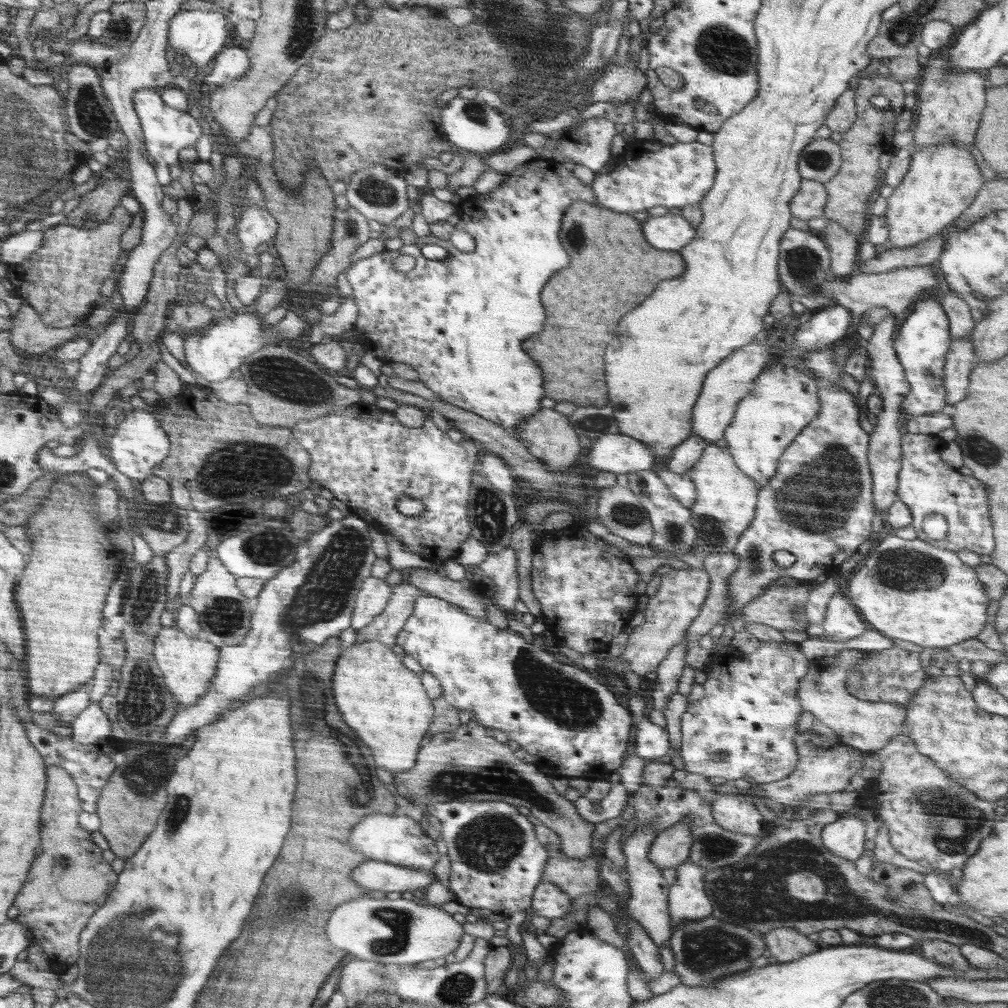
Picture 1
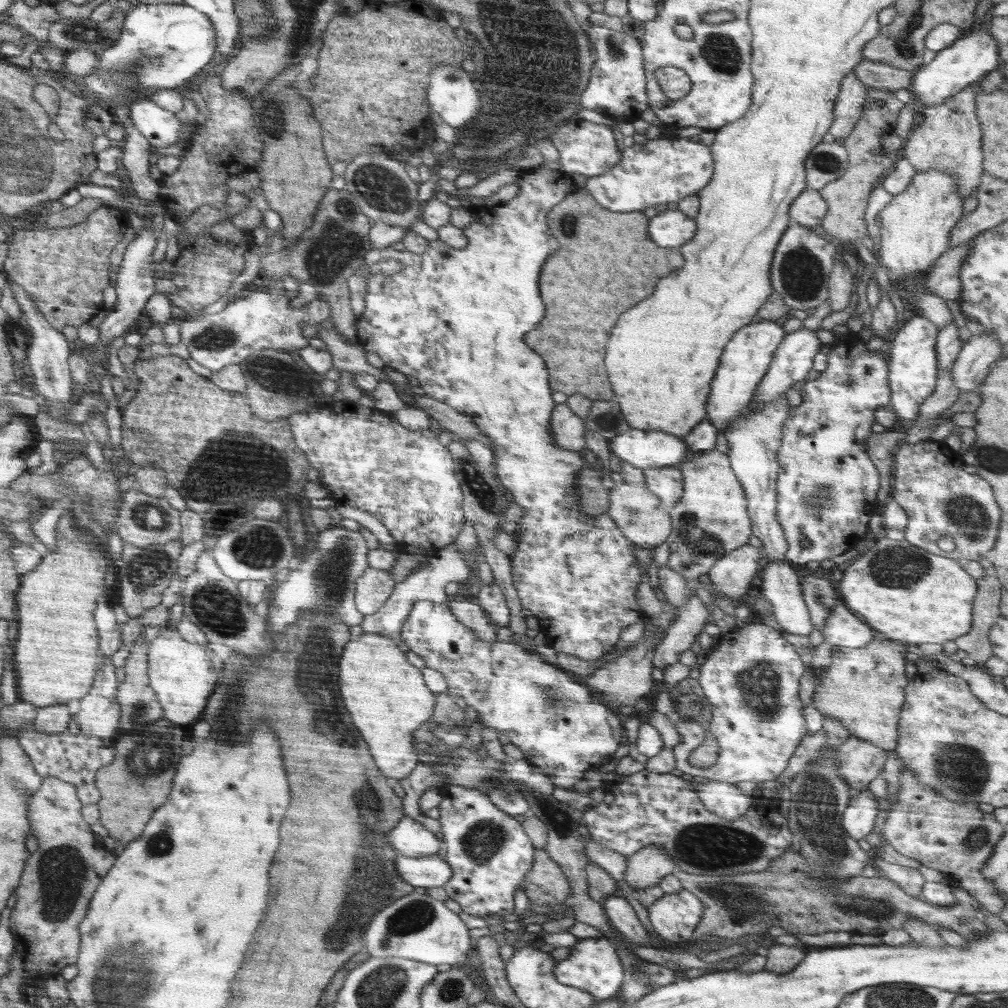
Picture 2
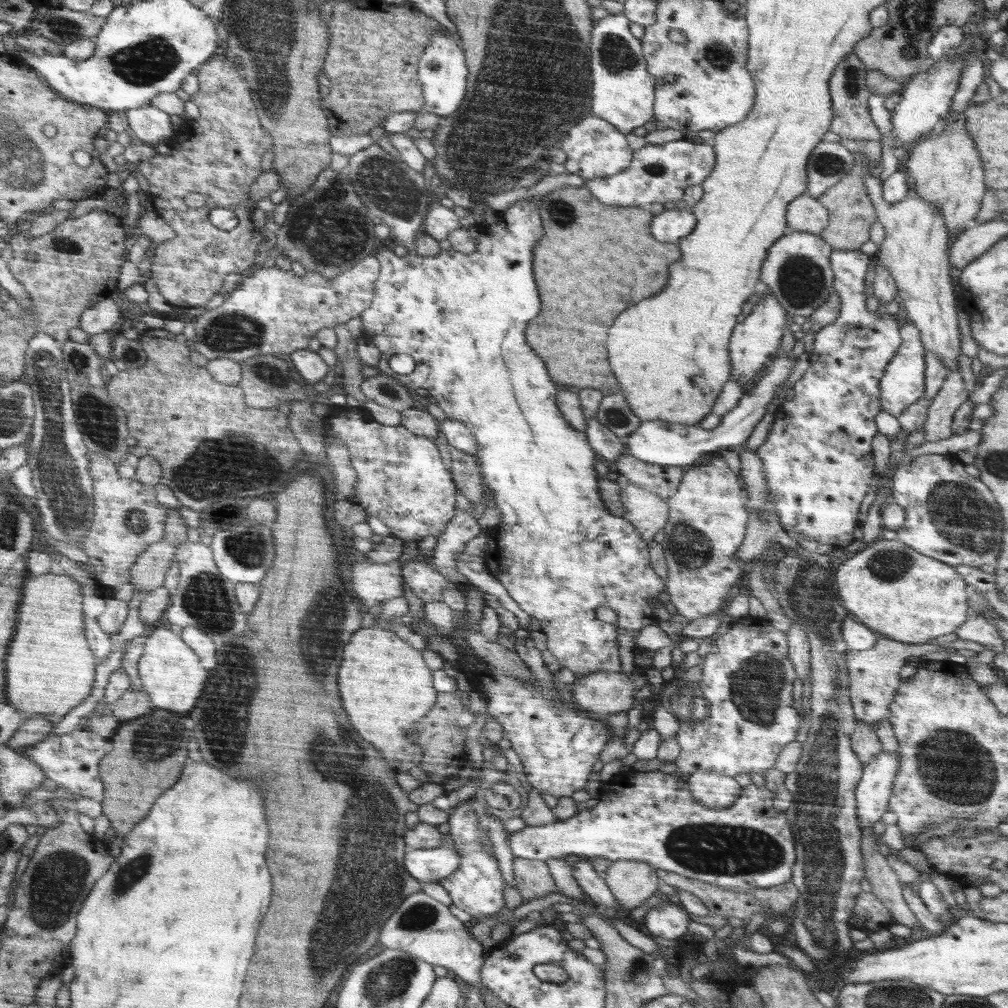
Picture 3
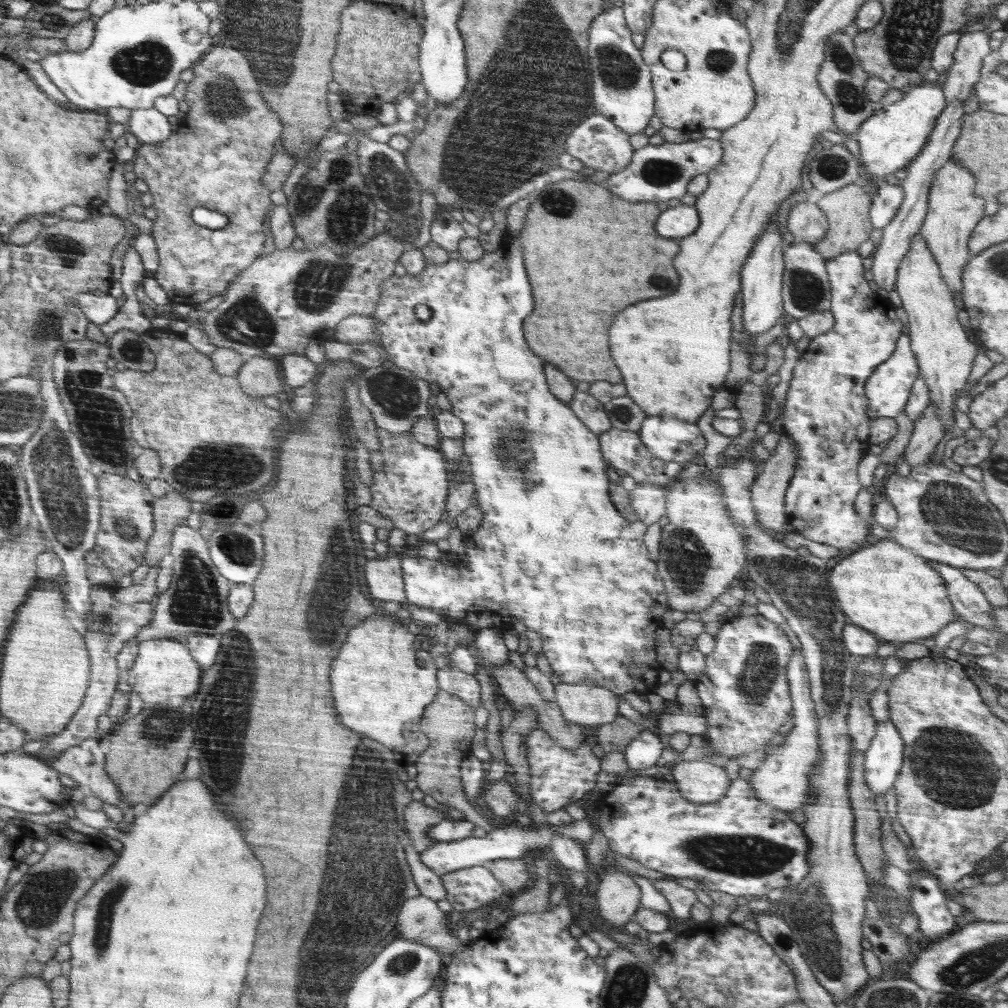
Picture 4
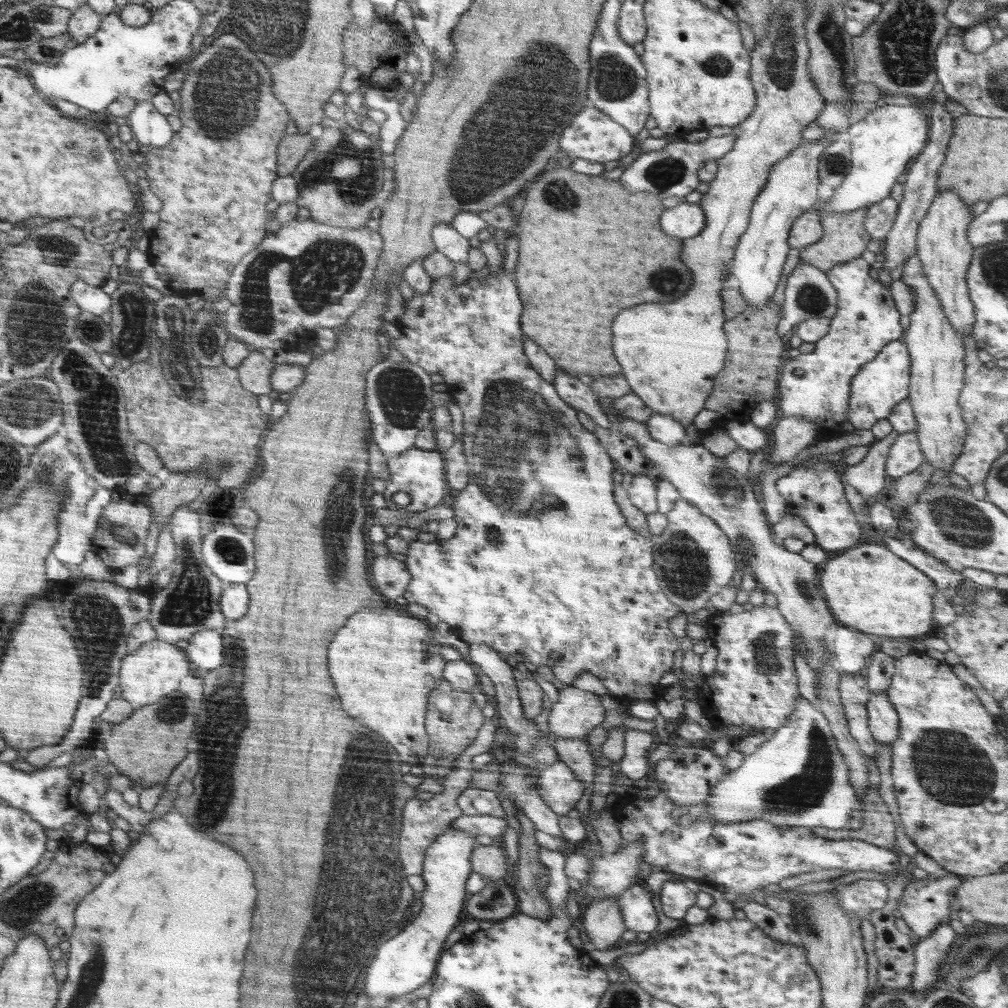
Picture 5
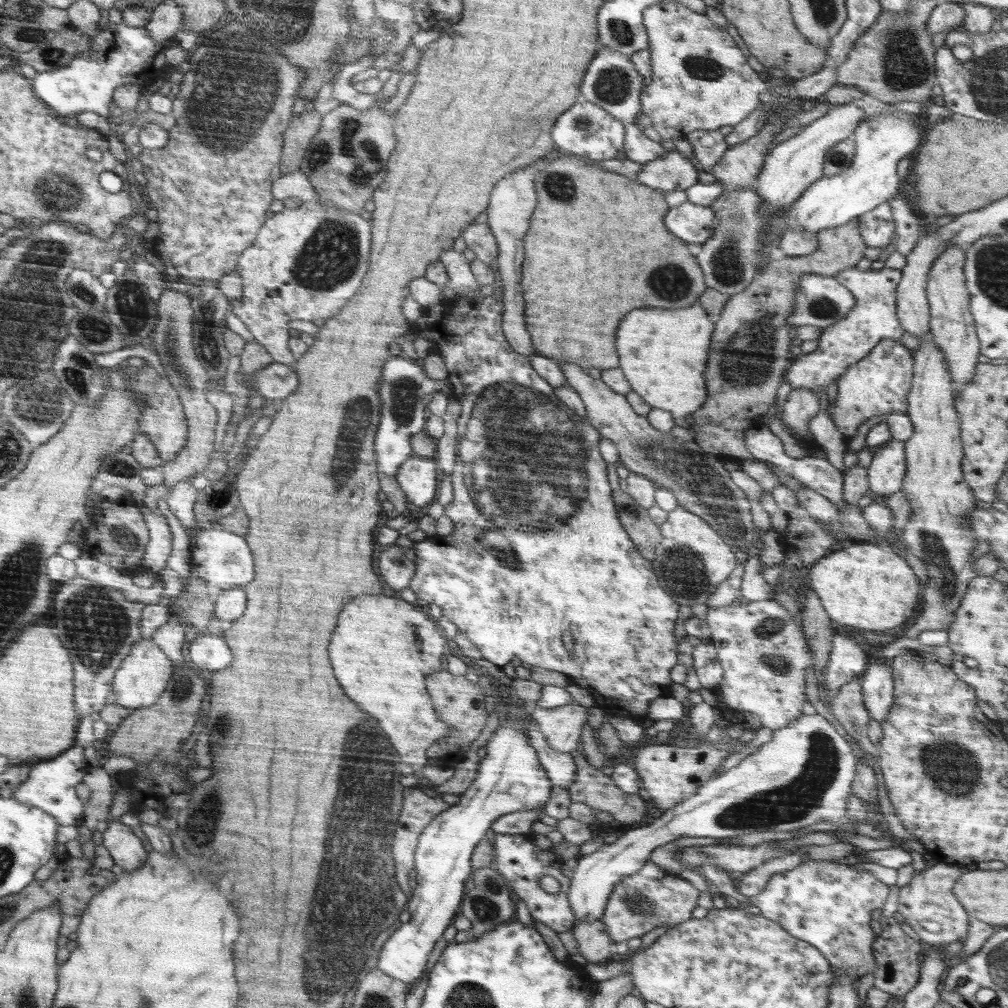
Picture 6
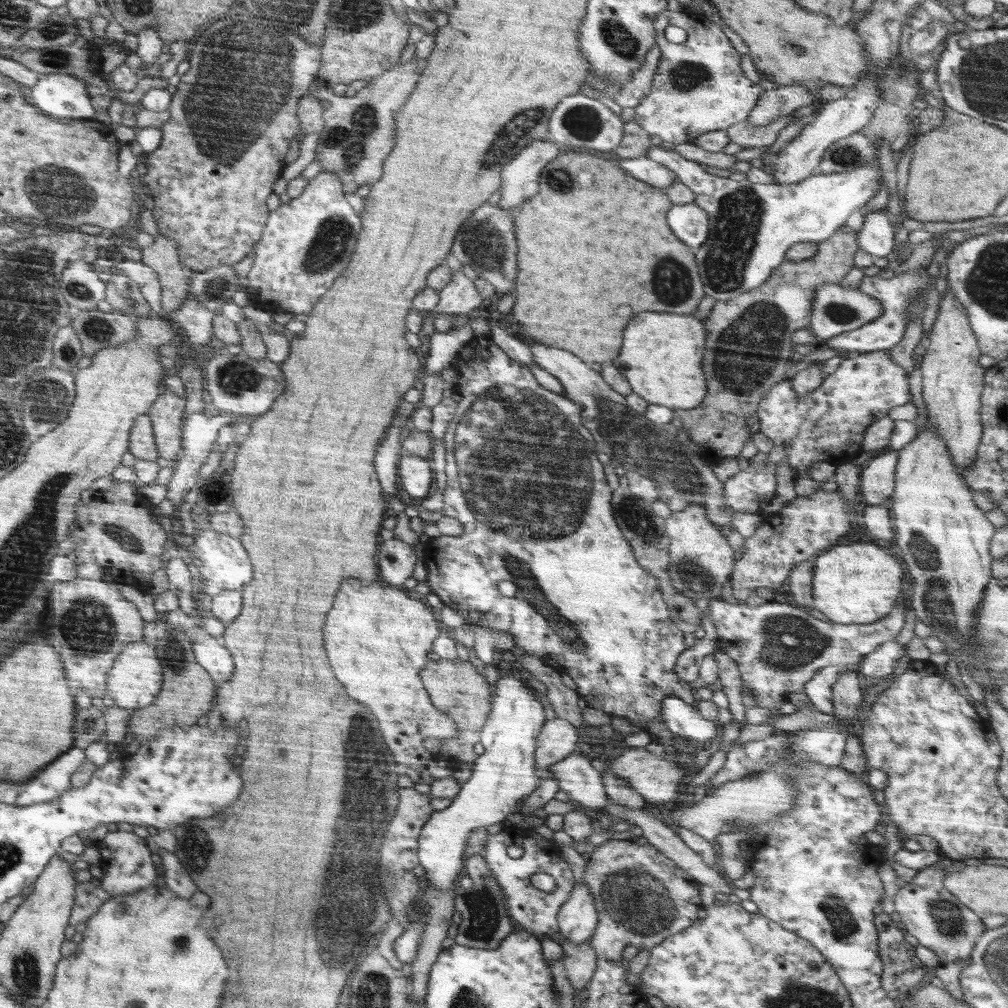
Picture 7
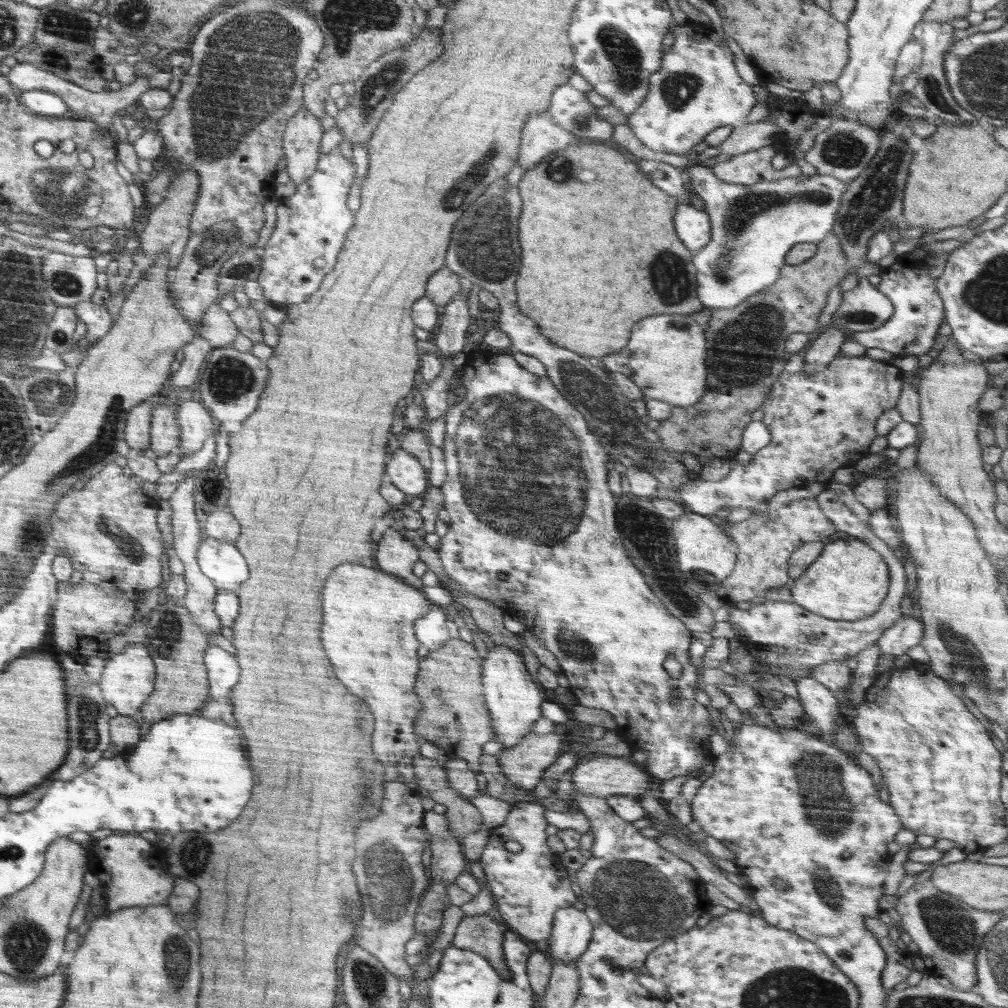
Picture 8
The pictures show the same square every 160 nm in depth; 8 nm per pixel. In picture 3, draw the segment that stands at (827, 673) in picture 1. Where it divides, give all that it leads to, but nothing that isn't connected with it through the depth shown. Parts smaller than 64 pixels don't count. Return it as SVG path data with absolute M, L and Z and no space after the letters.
M881 636L868 650L848 649L846 651L846 664L849 668L850 703L852 703L855 720L869 724L875 731L877 724L889 717L889 706L894 701L896 691L898 691L902 681L900 668L911 656L922 657L934 651L952 654L956 652L956 646L940 647L934 641L921 645L911 645Z

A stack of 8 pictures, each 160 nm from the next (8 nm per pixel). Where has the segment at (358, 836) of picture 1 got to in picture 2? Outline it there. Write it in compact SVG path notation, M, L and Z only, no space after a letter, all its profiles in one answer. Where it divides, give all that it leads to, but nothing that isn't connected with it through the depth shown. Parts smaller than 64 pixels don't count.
M405 816L391 831L386 834L386 839L388 846L394 848L397 854L418 858L436 855L440 850L438 836L428 832L411 817Z

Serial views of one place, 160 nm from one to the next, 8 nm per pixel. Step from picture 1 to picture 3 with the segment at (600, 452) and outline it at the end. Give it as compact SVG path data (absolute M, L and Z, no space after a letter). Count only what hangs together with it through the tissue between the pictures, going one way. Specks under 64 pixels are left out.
M790 353L777 354L776 360L768 364L765 373L759 378L756 385L742 395L742 398L729 413L721 414L720 424L716 428L706 430L701 427L700 423L687 426L656 419L641 423L636 430L622 438L625 446L634 458L638 458L642 462L687 468L694 465L694 462L704 453L714 455L714 452L720 448L728 449L731 446L745 444L754 427L767 413L771 400L777 396L779 384L782 384L790 376L794 367L795 361Z

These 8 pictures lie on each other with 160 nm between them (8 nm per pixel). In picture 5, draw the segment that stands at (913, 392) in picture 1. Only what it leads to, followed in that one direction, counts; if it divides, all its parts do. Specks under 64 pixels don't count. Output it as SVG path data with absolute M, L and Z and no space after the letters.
M902 339L889 342L870 361L860 368L851 380L851 397L848 403L849 422L856 429L869 429L875 422L890 416L893 408L906 400L910 388L911 359Z

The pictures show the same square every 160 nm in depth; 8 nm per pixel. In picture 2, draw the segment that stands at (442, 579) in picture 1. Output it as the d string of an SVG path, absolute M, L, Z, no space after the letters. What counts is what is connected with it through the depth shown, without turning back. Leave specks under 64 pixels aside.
M457 596L448 599L447 604L454 611L459 623L470 628L477 638L485 641L497 639L498 629L494 626L494 622L486 618L486 611L478 603Z

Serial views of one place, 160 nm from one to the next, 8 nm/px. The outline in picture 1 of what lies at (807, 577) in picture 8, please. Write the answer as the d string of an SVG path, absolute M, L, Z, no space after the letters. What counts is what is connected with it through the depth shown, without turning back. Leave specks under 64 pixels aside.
M885 532L861 561L860 569L850 581L848 590L850 602L871 629L890 639L908 640L925 649L946 648L975 638L981 633L987 621L986 610L989 602L982 584L977 579L975 568L962 564L954 551L944 550L918 537L904 540Z

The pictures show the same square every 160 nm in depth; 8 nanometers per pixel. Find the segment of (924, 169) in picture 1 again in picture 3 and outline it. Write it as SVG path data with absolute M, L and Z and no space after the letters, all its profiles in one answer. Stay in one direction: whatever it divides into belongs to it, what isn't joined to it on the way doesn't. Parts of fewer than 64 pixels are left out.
M877 172L864 177L867 193L876 209L877 222L884 226L885 238L874 258L887 268L896 281L897 290L904 302L909 322L920 331L925 352L934 352L949 368L949 374L958 371L957 358L960 351L958 315L953 282L950 277L949 232L942 214L935 206L914 194L906 195L900 202L887 203L877 181Z

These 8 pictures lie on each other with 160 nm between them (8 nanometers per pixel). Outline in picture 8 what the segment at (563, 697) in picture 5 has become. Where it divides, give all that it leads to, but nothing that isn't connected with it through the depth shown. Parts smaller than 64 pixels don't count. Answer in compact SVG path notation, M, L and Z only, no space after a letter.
M552 731L548 734L535 735L527 734L525 739L513 748L506 748L497 756L502 772L509 781L512 781L519 789L532 792L543 777L544 769L551 767L562 752L563 735Z

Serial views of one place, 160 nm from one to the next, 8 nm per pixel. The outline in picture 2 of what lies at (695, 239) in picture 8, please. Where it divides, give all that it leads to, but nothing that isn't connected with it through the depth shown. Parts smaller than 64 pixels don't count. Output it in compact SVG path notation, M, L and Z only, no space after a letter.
M667 210L654 216L648 226L650 238L662 248L674 248L688 242L696 232L694 219L686 217L678 210Z

